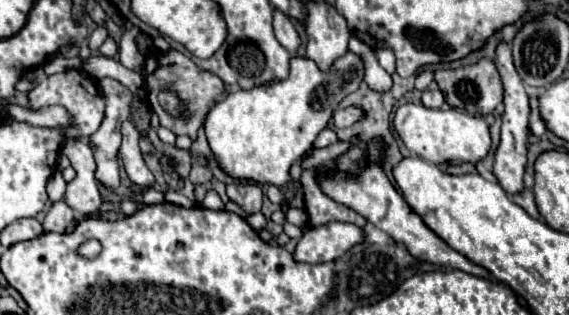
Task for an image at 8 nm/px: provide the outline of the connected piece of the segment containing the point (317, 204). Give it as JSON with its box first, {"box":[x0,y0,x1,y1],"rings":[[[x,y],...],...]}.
{"box":[301,170,365,226],"rings":[[[303,170],[301,176],[301,186],[305,192],[305,210],[309,214],[309,224],[311,226],[321,226],[331,220],[345,220],[357,226],[365,226],[365,218],[359,216],[357,212],[333,202],[329,196],[325,196],[317,182],[315,182],[315,172],[313,170]]]}

